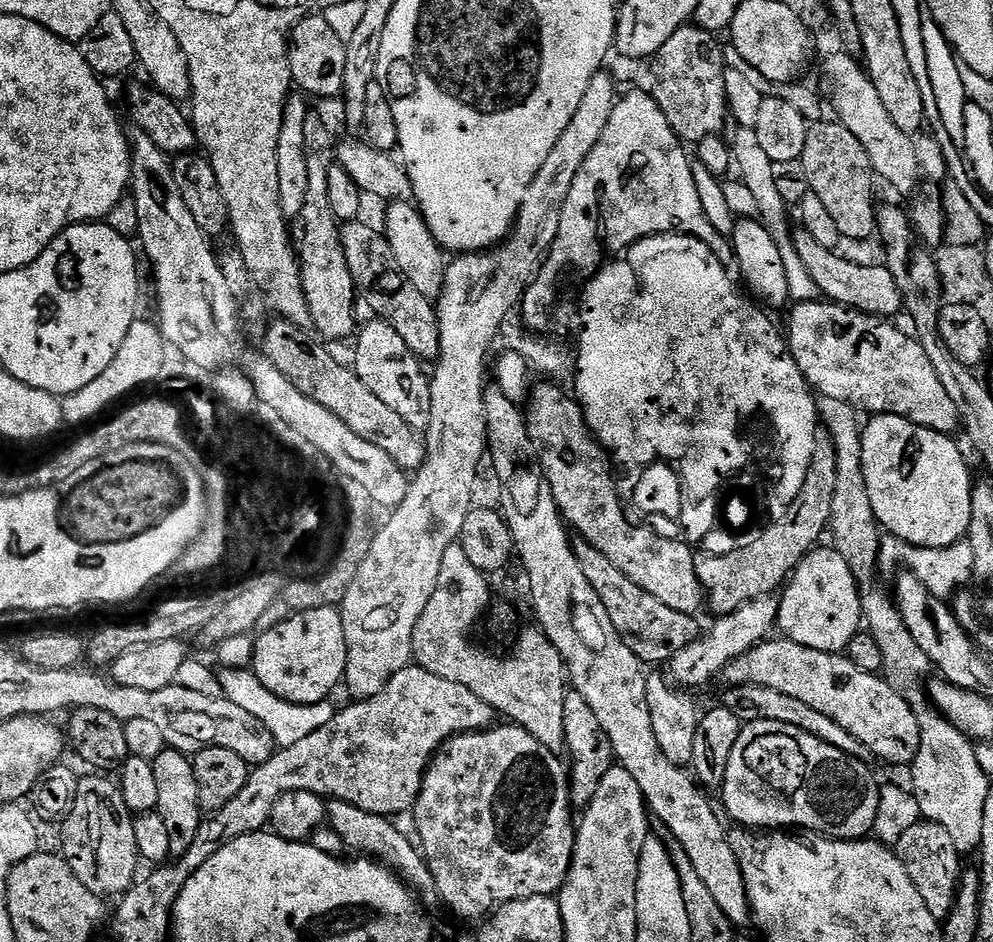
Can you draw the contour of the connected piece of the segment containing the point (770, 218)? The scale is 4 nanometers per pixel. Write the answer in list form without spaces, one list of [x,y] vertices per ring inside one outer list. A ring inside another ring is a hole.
[[[739,127],[737,134],[730,141],[730,147],[732,149],[735,175],[754,194],[754,199],[758,201],[758,219],[760,223],[768,228],[774,242],[777,243],[783,265],[786,268],[787,285],[791,299],[796,302],[815,301],[820,296],[820,291],[818,286],[814,284],[814,278],[810,278],[810,273],[806,270],[802,258],[798,258],[798,250],[792,241],[794,228],[788,225],[790,205],[784,201],[782,194],[778,194],[778,185],[774,182],[774,164],[766,154],[766,150],[762,150],[762,145],[758,143],[756,129]]]

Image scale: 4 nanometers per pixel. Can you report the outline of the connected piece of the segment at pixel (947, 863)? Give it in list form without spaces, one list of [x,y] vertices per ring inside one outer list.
[[[921,819],[919,824],[910,826],[906,834],[894,846],[894,851],[899,856],[902,866],[906,866],[906,874],[910,874],[910,882],[922,894],[922,902],[926,902],[926,910],[939,917],[947,913],[956,902],[956,890],[960,887],[962,867],[960,860],[962,854],[954,846],[950,834],[937,824],[931,824],[926,819]]]

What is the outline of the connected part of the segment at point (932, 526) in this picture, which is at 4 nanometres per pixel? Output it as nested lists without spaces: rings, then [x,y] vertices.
[[[876,414],[872,420],[863,425],[862,428],[862,470],[866,474],[866,490],[870,494],[870,506],[876,515],[876,522],[889,537],[902,540],[905,544],[913,544],[916,548],[945,548],[951,544],[957,544],[959,540],[965,539],[967,527],[970,526],[970,502],[974,477],[968,473],[968,464],[960,453],[958,445],[952,441],[951,435],[935,432],[929,428],[918,426],[901,416],[889,416],[887,414]]]

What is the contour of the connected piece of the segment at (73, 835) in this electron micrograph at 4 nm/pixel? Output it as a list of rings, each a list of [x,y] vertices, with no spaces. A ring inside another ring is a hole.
[[[104,774],[92,775],[96,776],[85,775],[79,781],[72,811],[62,821],[62,855],[86,890],[101,898],[119,898],[132,887],[138,876],[136,867],[142,864],[138,842],[134,842],[134,813],[126,806],[115,779],[107,780]]]

